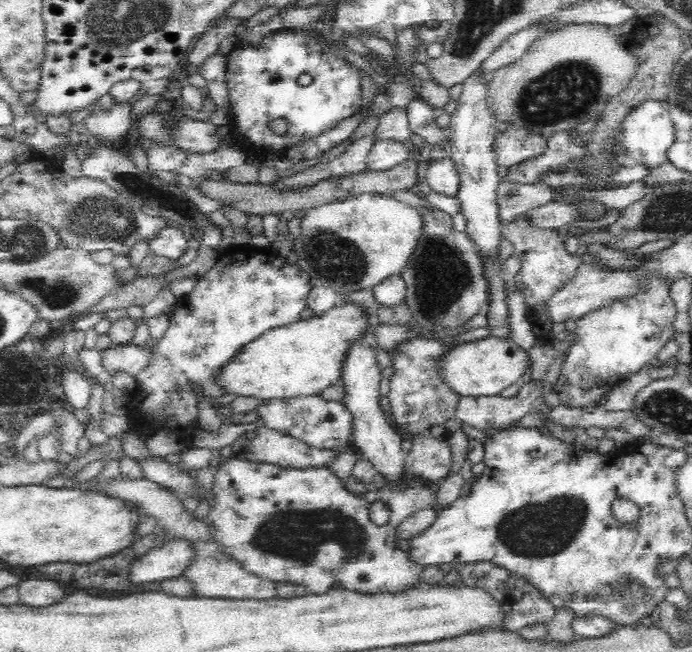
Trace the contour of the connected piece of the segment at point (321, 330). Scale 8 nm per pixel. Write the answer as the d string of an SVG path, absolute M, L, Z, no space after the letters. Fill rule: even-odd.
M356 302L338 303L334 308L326 310L320 316L314 315L310 320L296 321L283 327L264 332L262 336L250 342L234 357L219 374L218 383L226 389L226 393L234 396L252 396L258 400L271 398L288 398L319 394L328 386L341 380L344 366L352 348L366 339L370 332L368 308Z

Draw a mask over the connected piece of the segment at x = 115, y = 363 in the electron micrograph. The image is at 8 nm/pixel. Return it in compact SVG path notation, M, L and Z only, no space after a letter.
M148 338L144 346L136 344L110 346L101 352L101 362L109 374L123 371L134 376L143 368L150 366L159 342Z

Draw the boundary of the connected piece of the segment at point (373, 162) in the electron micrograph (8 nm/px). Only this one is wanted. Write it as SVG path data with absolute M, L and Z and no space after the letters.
M379 138L368 152L367 168L373 171L390 170L410 157L408 148L399 140Z

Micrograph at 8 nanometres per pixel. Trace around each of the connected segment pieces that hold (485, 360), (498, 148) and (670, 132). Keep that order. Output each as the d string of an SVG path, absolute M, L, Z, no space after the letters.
M492 334L482 340L458 346L450 355L444 356L443 375L454 391L463 397L489 397L499 395L504 388L521 383L522 376L530 370L532 359L529 352L520 348L509 338Z
M510 127L503 133L498 132L495 135L493 142L493 151L495 156L495 163L497 166L506 166L506 168L520 164L526 160L536 158L536 156L542 155L542 152L547 148L547 140L536 134L530 134L523 130L514 129Z
M648 100L648 102L642 102L638 108L634 108L623 120L621 138L623 148L633 163L642 164L648 170L654 170L666 162L668 148L674 144L676 138L676 130L666 103Z

